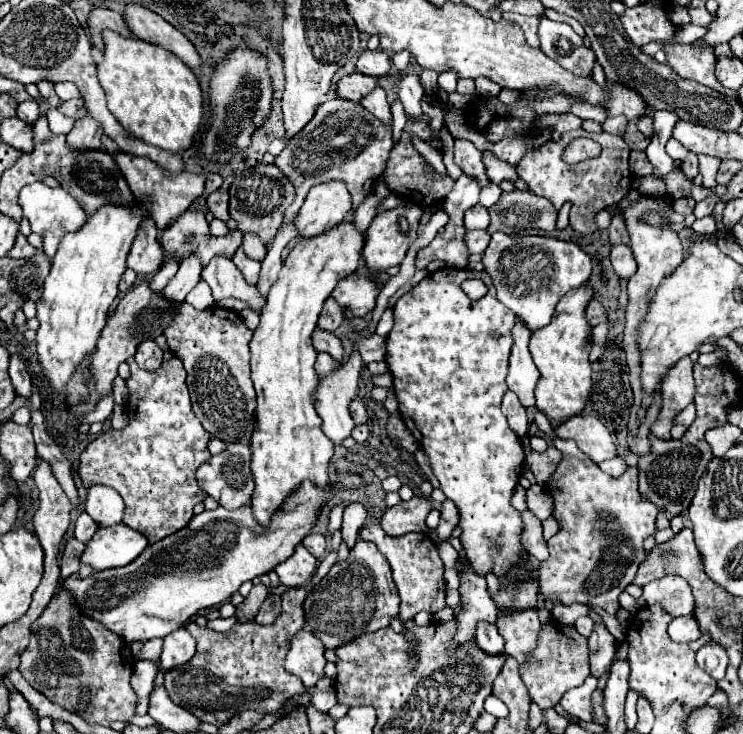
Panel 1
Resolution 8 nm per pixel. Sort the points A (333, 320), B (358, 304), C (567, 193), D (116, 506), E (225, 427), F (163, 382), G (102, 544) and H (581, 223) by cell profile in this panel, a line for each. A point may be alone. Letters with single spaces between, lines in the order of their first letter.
A
B
C H
D
E
F
G

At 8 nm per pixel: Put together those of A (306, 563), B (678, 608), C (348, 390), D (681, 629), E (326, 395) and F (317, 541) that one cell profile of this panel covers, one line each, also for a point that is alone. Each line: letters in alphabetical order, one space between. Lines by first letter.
A
B
C E
D
F

